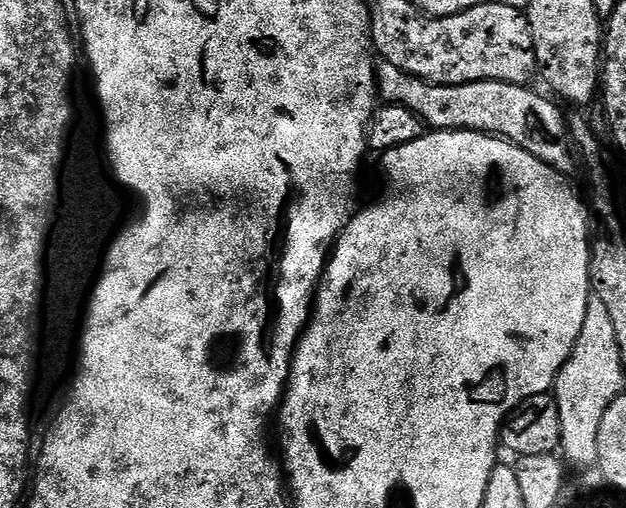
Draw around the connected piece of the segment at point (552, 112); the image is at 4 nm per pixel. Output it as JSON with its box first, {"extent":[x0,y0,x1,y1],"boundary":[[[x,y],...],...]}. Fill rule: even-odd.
{"extent":[374,58,576,172],"boundary":[[[379,58],[374,64],[374,77],[378,81],[378,94],[382,103],[404,105],[404,109],[412,109],[422,119],[427,128],[435,131],[478,131],[482,135],[497,135],[523,147],[532,157],[544,161],[549,167],[565,172],[576,160],[574,136],[570,133],[567,112],[557,107],[553,98],[545,99],[542,95],[530,91],[529,86],[521,83],[505,83],[504,81],[472,81],[464,85],[440,85],[429,83],[415,75],[404,73],[404,69],[396,69],[387,59]]]}

